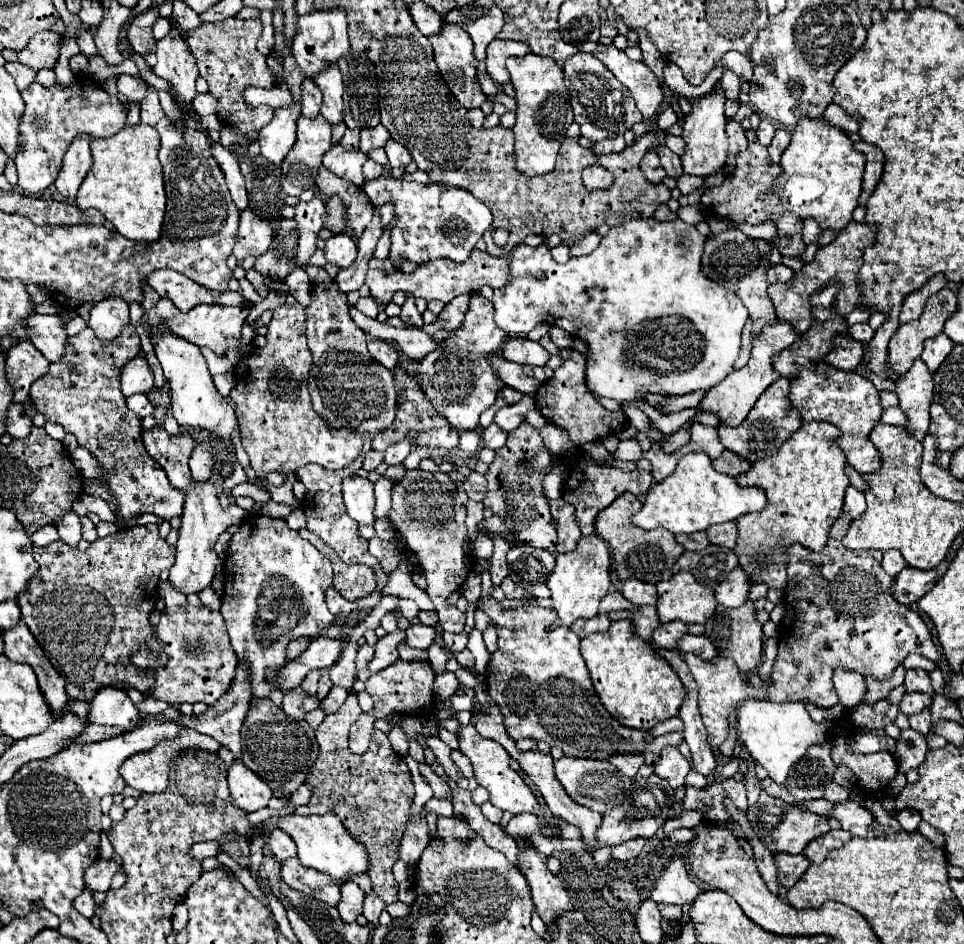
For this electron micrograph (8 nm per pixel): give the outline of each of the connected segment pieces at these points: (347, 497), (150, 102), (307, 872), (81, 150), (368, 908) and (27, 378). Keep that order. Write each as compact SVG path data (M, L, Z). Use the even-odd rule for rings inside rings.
M359 475L347 477L343 481L343 501L351 519L359 525L373 525L375 523L375 495L373 483Z
M149 91L141 103L141 123L147 123L151 127L157 125L157 121L163 117L163 109L159 105L159 99L157 99L157 93L155 91Z
M297 857L285 859L281 863L281 879L295 891L301 891L305 895L311 895L319 901L337 905L341 895L339 895L339 885L331 881L329 875L323 875L319 871L307 869L299 863Z
M77 135L73 143L69 145L65 157L63 157L63 167L59 171L59 177L55 181L55 187L61 195L65 197L75 197L81 181L89 173L93 165L91 157L91 137L89 135Z
M371 893L371 895L365 897L363 915L365 915L365 919L367 919L371 925L379 925L379 915L381 915L383 909L385 909L385 903L383 903L375 893Z
M21 341L7 353L7 379L15 387L15 403L29 399L31 383L45 375L47 367L49 361L31 341Z

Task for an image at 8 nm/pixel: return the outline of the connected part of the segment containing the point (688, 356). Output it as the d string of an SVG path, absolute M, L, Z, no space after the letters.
M653 217L649 219L629 219L625 225L613 227L599 243L599 247L583 257L571 257L565 265L555 263L551 259L551 253L547 249L547 245L517 245L511 253L513 253L513 261L511 255L509 259L509 267L511 267L511 279L505 287L495 289L493 293L493 303L495 303L495 323L507 331L507 333L515 333L515 335L527 335L537 323L549 323L549 325L557 325L561 329L565 329L567 333L587 341L589 347L589 359L587 359L587 387L595 397L609 397L615 399L617 403L629 401L629 399L641 399L645 393L659 393L659 395L685 395L689 391L695 389L711 389L717 383L721 383L731 371L733 371L733 363L739 355L739 347L741 347L741 331L745 327L745 321L749 319L747 315L747 307L743 305L743 301L733 293L727 291L725 287L721 287L719 283L715 283L713 279L707 279L707 275L703 275L703 267L701 267L701 255L703 255L703 247L707 243L707 237L703 237L695 225L689 225L681 219L675 221L657 221Z

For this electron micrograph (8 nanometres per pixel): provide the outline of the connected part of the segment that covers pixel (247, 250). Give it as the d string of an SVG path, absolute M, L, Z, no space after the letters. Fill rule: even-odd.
M245 209L239 217L239 235L233 247L233 255L237 257L243 269L251 269L255 259L271 247L273 229L267 221L259 219L253 211Z

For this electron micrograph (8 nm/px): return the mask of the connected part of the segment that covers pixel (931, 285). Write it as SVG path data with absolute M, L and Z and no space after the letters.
M935 275L935 277L931 277L931 281L927 281L921 289L913 291L911 295L907 295L905 301L903 301L903 307L901 307L899 323L909 323L909 321L913 321L913 319L919 319L921 313L923 313L923 307L925 307L925 303L927 303L927 299L929 299L931 295L935 295L937 291L941 291L945 285L947 285L945 275Z

